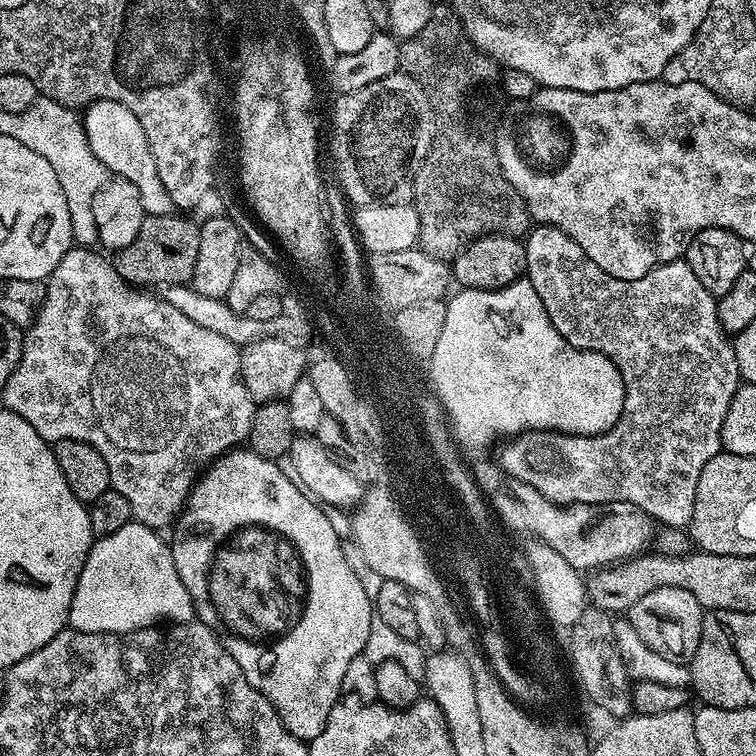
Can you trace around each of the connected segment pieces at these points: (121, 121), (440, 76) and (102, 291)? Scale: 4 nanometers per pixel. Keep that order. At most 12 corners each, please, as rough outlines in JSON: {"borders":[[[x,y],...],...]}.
{"borders":[[[83,109],[90,150],[138,186],[145,213],[173,215],[156,156],[134,110]],[[449,5],[400,44],[432,148],[412,200],[448,262],[528,208],[496,153],[498,65]],[[109,257],[48,277],[2,404],[167,528],[257,405]]]}

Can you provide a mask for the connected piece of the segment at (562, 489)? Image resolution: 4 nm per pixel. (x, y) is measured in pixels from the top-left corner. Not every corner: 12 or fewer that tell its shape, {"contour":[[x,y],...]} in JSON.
{"contour":[[533,227],[526,278],[610,358],[597,436],[521,432],[500,467],[550,502],[687,529],[742,383],[684,258],[614,278]]}

